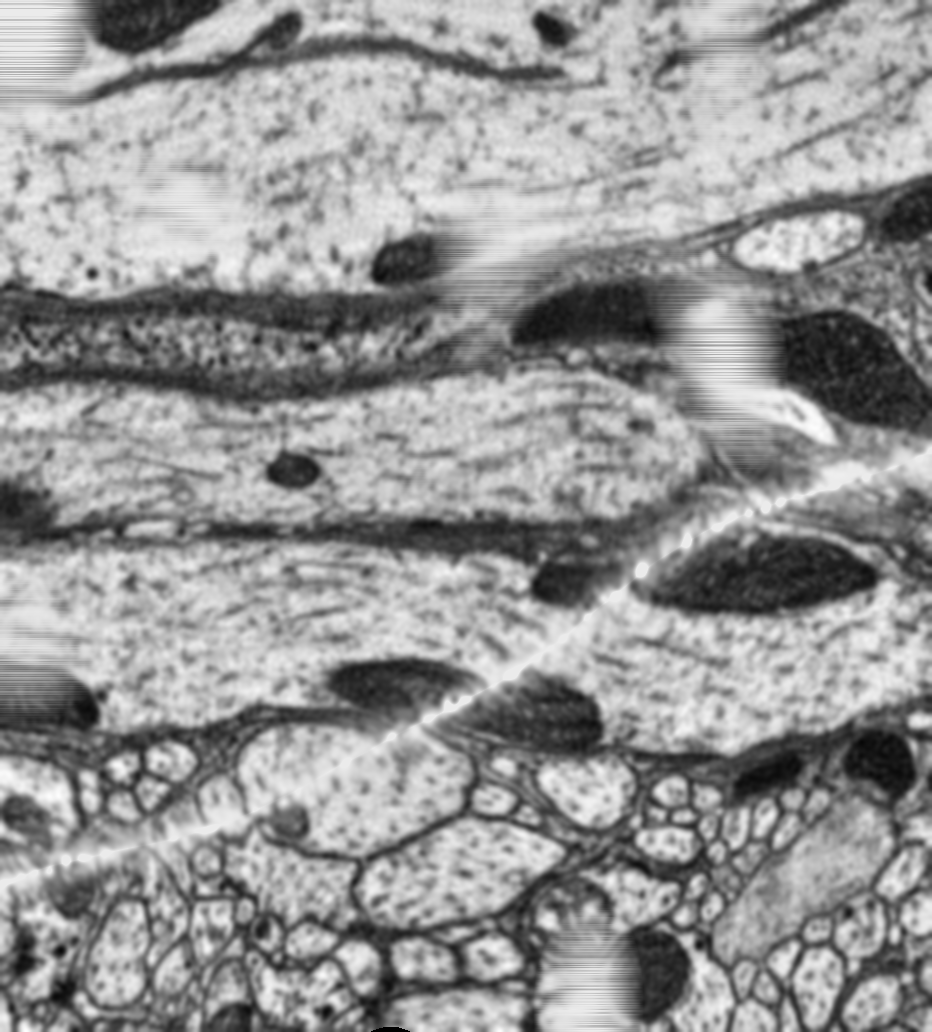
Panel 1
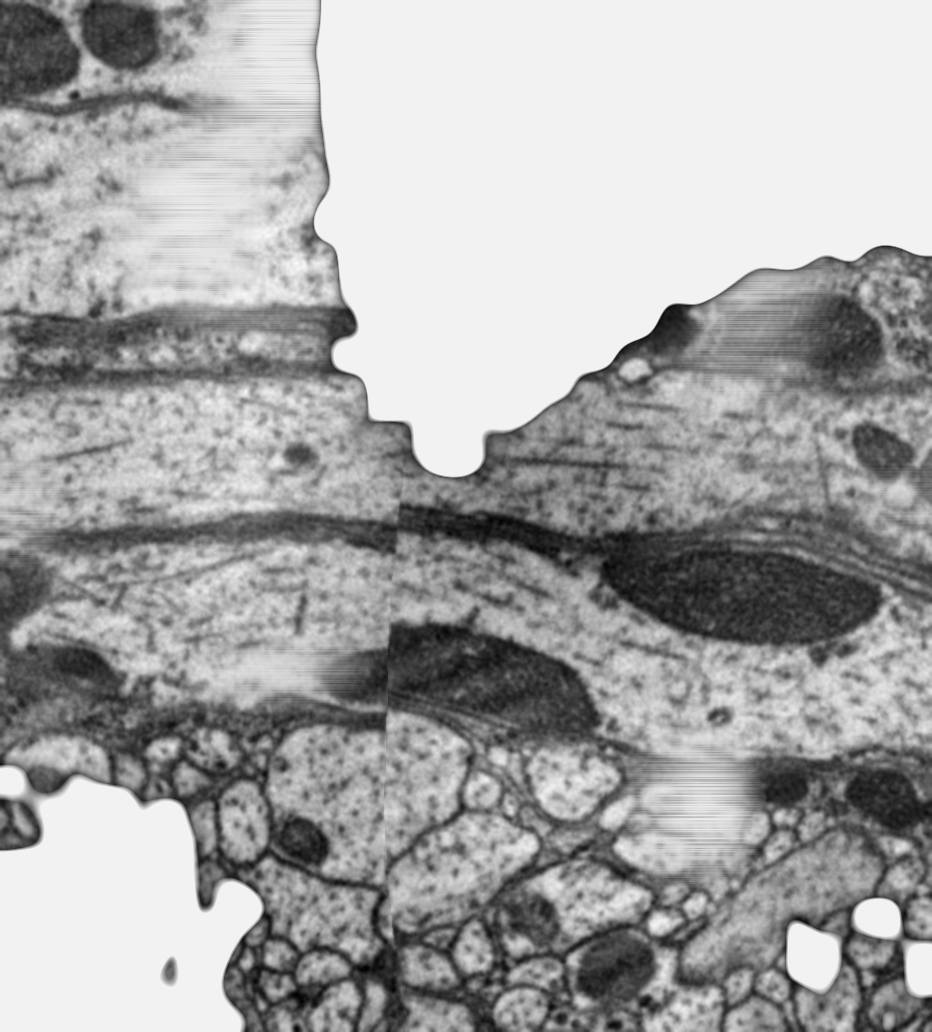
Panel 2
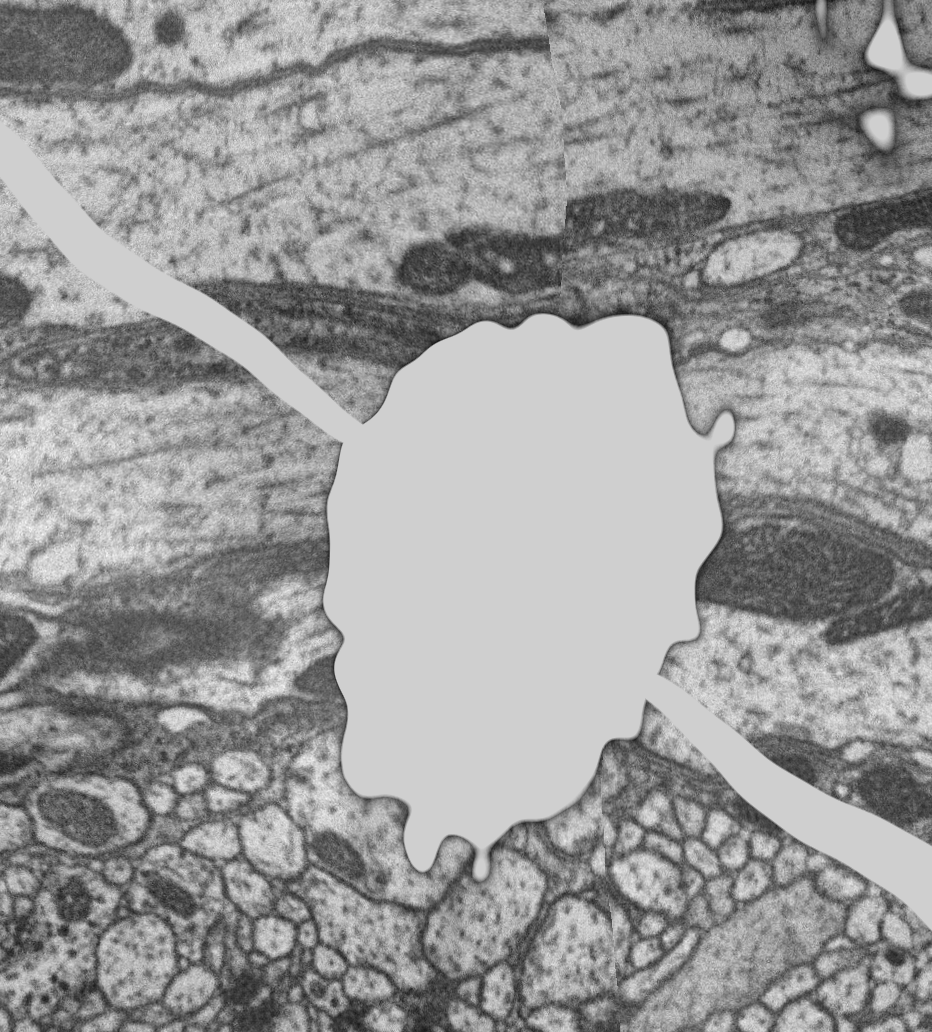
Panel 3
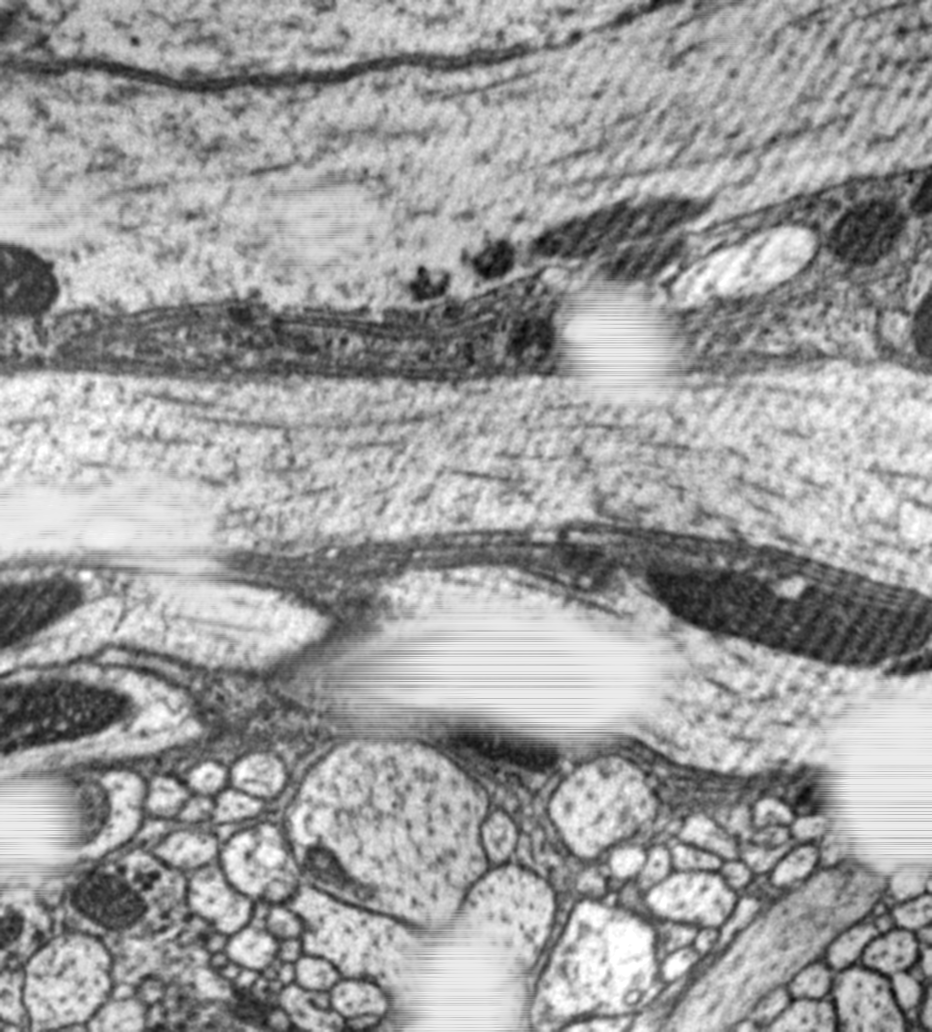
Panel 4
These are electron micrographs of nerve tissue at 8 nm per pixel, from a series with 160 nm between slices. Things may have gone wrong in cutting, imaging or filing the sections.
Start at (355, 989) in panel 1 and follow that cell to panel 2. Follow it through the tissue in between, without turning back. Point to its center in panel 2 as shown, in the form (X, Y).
(376, 999)

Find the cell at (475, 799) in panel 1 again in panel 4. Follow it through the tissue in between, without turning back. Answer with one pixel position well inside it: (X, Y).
(498, 839)

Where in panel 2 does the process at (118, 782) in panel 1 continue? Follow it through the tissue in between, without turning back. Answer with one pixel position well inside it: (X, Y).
(161, 755)

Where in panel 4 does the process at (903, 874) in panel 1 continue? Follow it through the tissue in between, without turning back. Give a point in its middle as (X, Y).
(907, 883)

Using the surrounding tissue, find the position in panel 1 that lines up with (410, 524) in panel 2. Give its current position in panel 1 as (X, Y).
(396, 554)

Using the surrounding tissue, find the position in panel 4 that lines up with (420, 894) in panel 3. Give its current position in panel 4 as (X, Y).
(420, 905)

